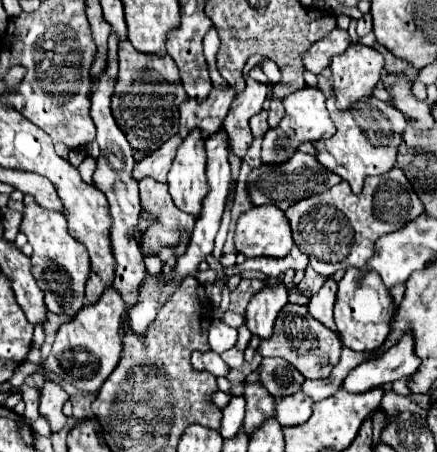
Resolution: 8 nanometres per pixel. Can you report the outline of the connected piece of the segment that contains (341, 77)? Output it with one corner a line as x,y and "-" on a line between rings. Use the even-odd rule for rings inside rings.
353,43
347,47
347,51
343,55
335,55
329,63
329,68
333,73
331,85
335,91
335,99
337,99
337,109
347,109
355,99
371,95
371,91
381,81
383,65
385,65
383,55
375,47
367,47
361,43

